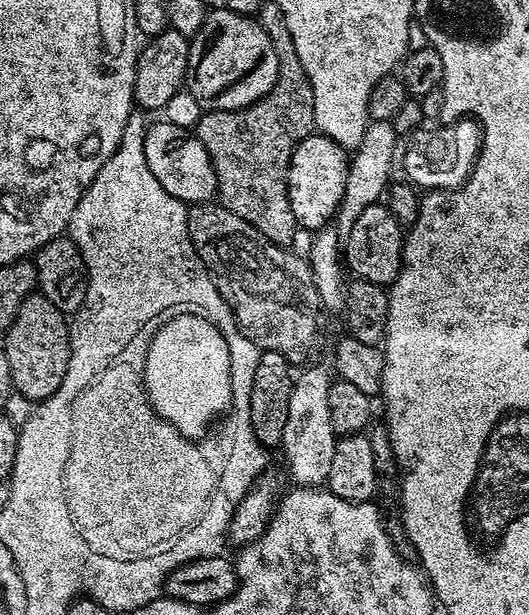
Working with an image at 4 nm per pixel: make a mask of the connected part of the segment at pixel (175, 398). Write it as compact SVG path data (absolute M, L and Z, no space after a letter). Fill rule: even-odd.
M189 312L170 319L144 352L144 388L152 408L185 437L198 440L232 403L229 346L220 329L203 315Z

